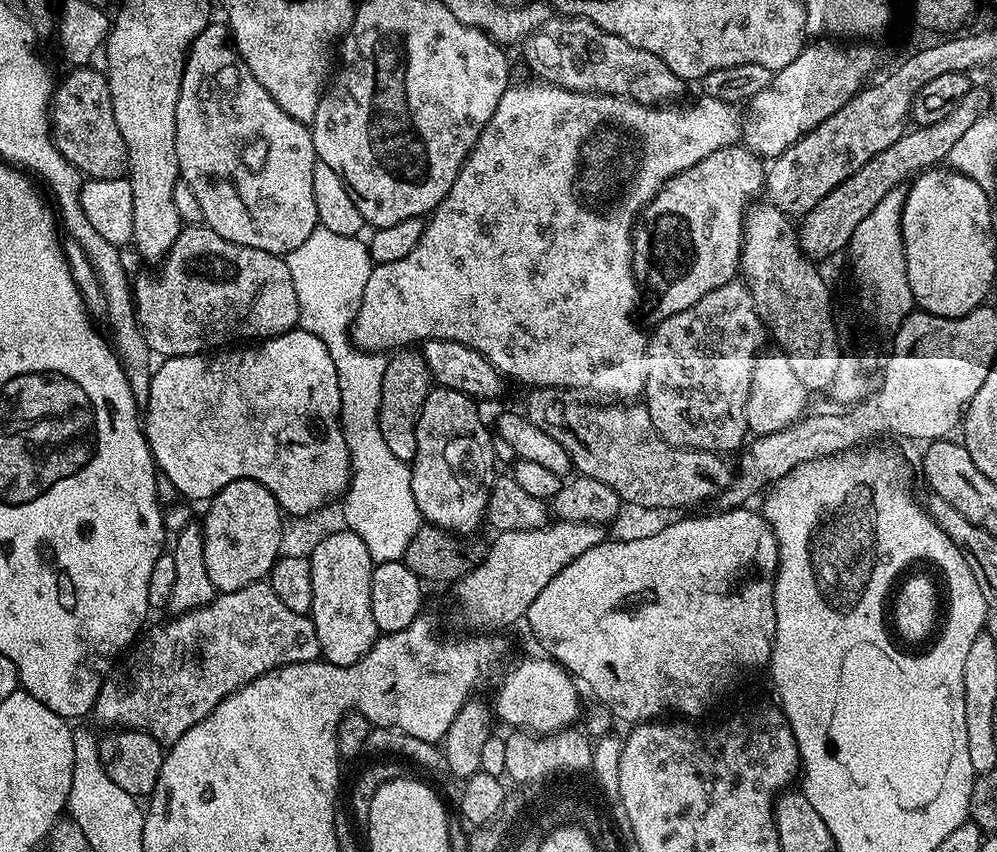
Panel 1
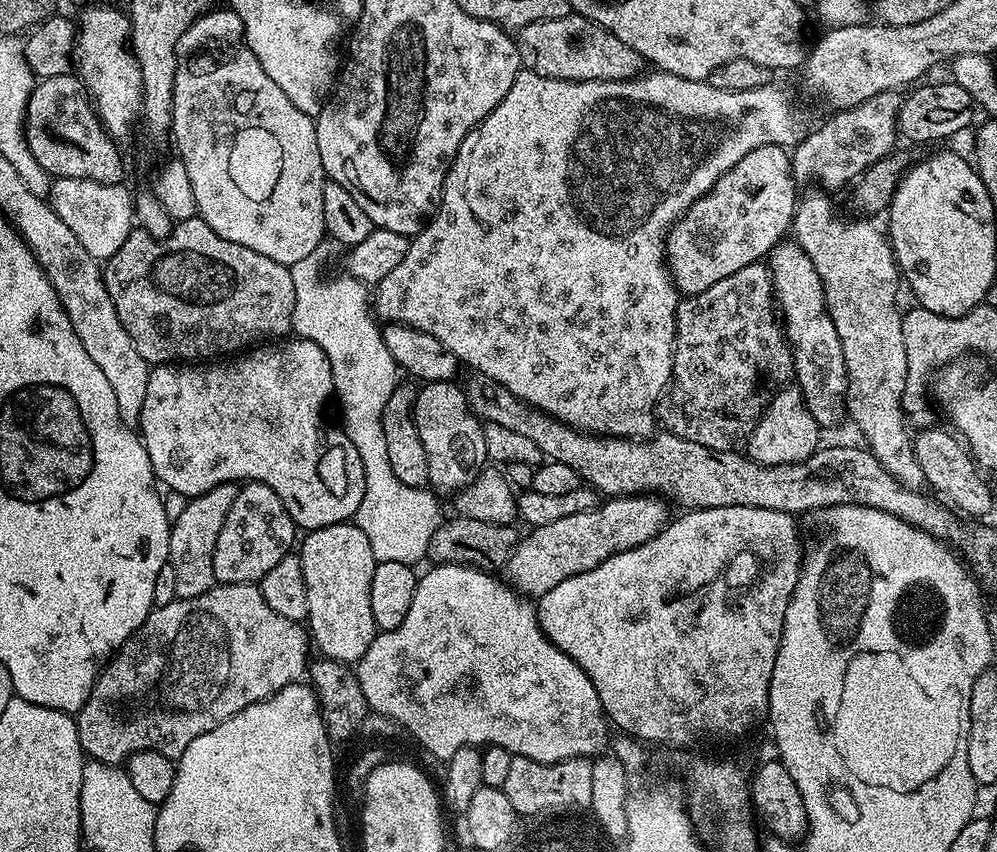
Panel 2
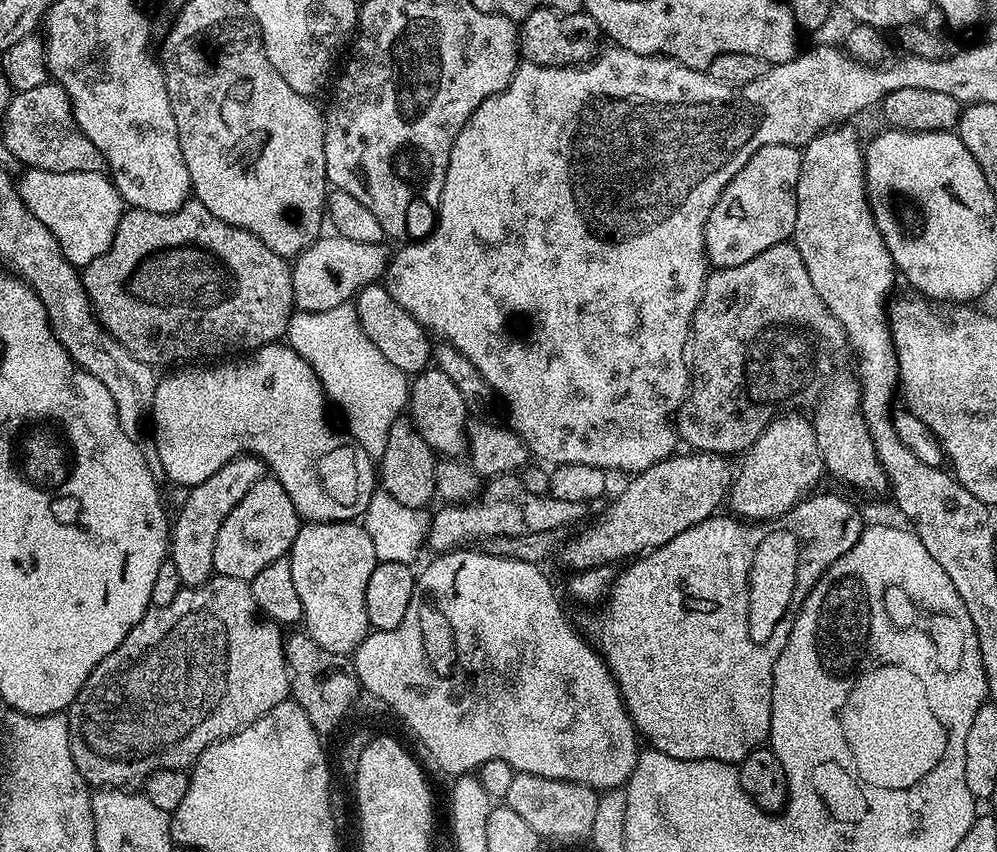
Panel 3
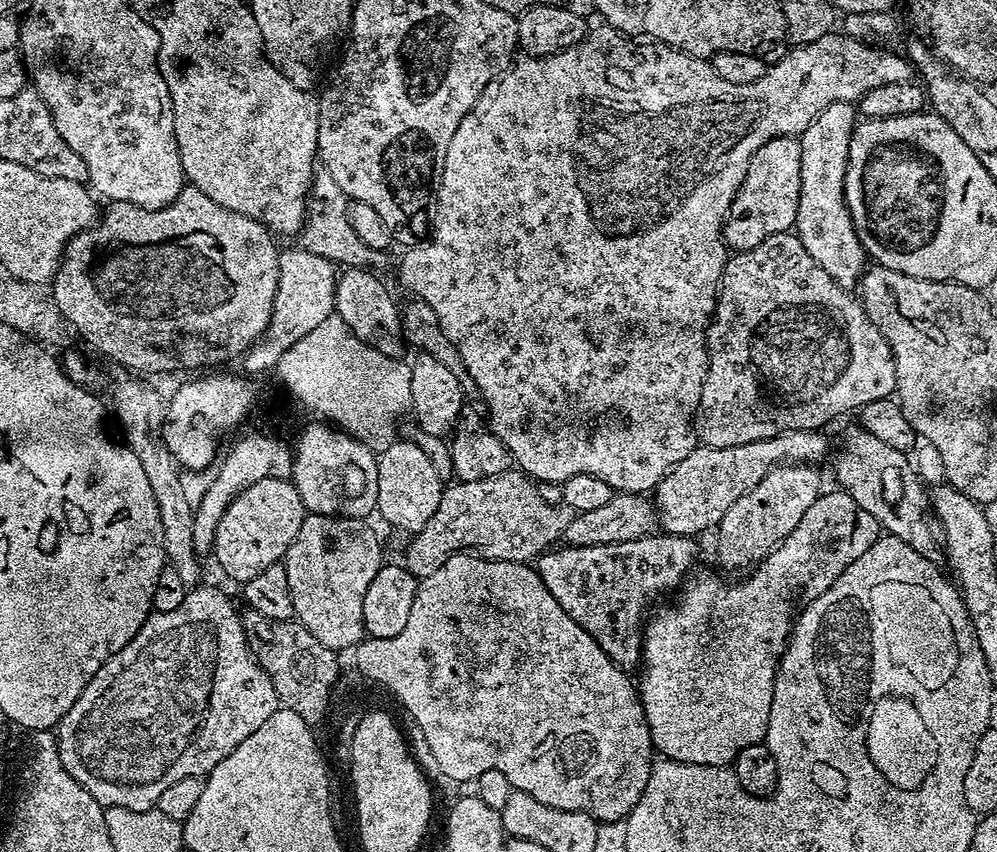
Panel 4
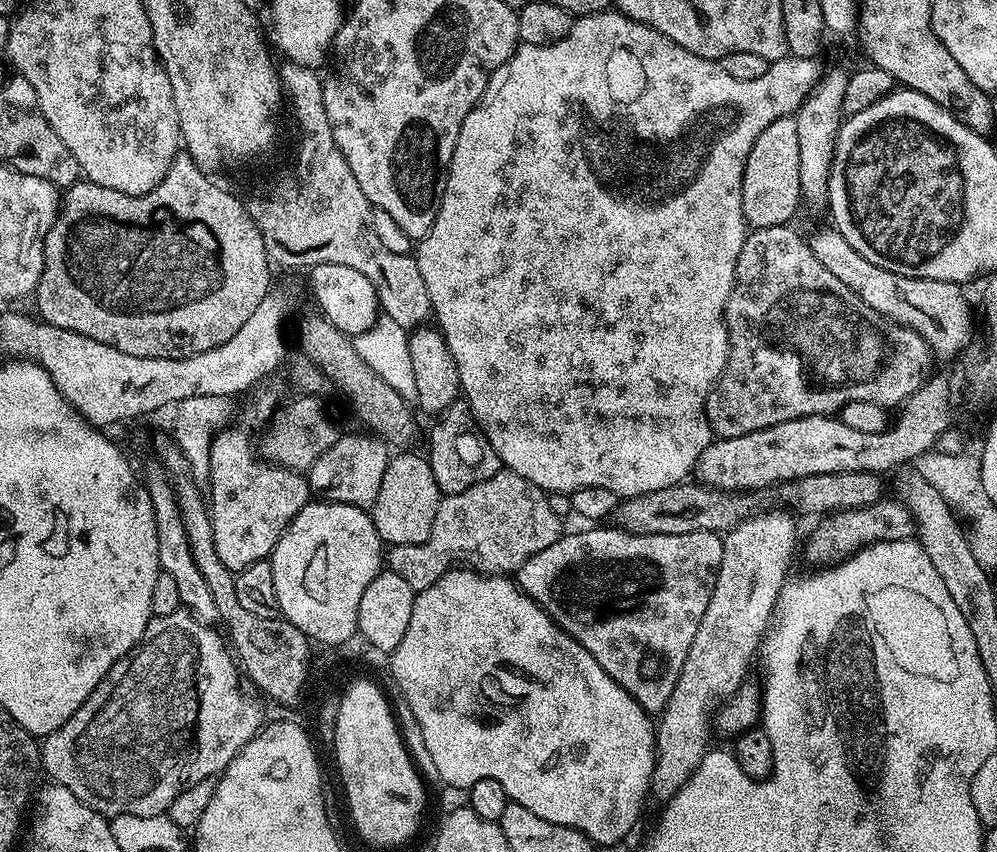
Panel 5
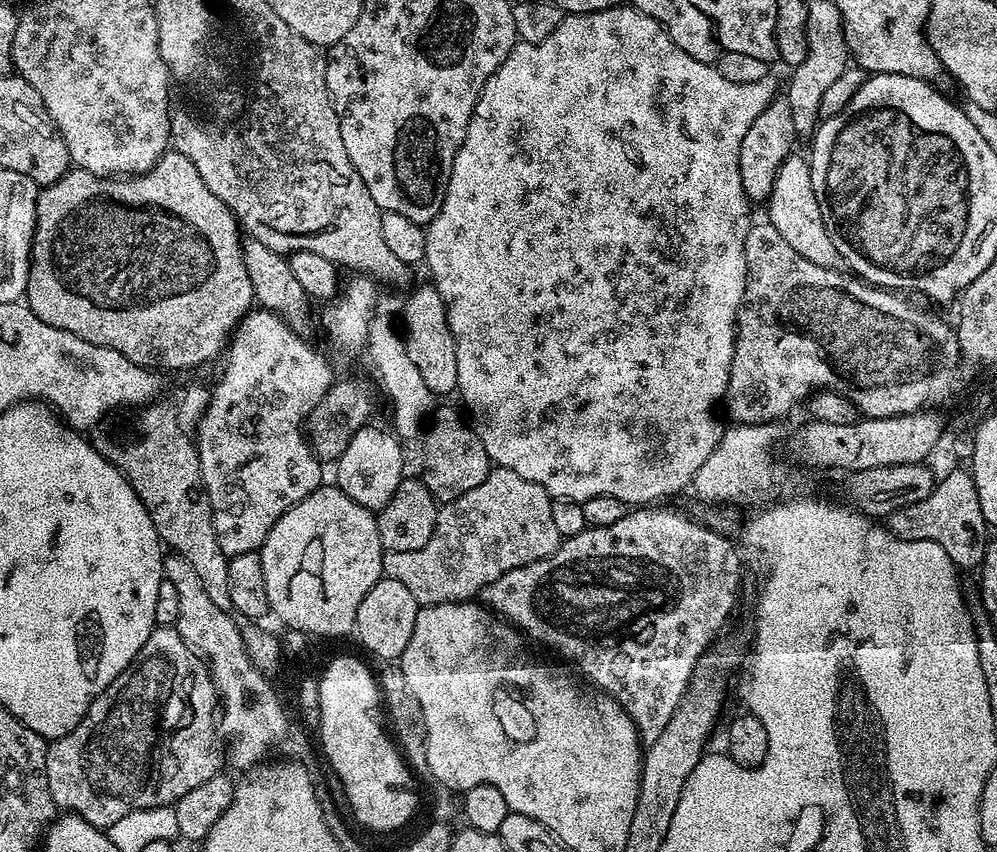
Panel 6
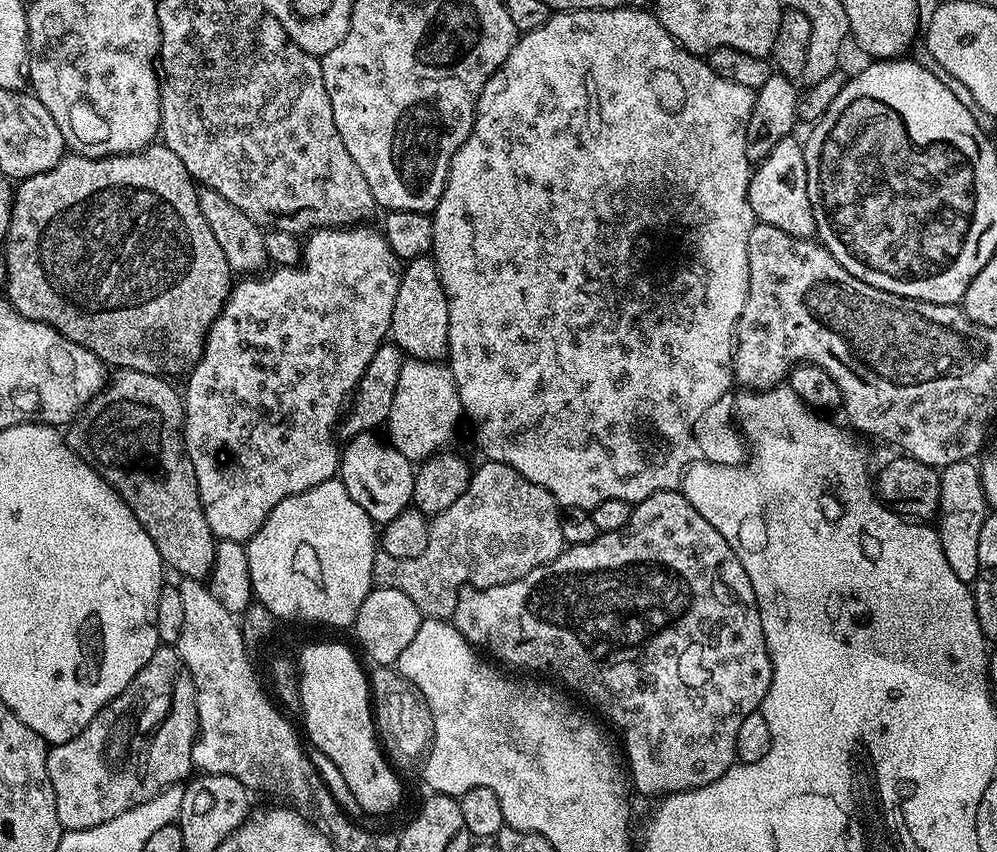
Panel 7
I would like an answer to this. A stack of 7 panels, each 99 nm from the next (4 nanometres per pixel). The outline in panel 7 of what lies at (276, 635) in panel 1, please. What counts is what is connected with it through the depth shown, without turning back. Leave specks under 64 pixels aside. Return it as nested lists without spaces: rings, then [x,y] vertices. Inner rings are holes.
[[[161,646],[156,649],[154,658],[138,670],[130,686],[98,710],[82,734],[70,738],[70,742],[49,747],[48,769],[61,829],[73,832],[86,830],[90,826],[102,826],[102,822],[118,818],[118,814],[154,798],[171,784],[183,785],[194,772],[192,747],[195,741],[196,695],[192,679],[180,661],[179,651],[172,646]]]

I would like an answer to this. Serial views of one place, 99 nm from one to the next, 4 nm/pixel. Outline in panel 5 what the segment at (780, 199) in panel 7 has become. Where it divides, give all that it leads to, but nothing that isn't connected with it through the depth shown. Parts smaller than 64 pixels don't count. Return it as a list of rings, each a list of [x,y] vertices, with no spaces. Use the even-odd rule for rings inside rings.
[[[825,228],[812,237],[809,235],[806,247],[814,254],[814,258],[818,258],[818,262],[822,262],[822,266],[826,266],[826,270],[830,270],[830,274],[834,274],[834,278],[838,278],[838,282],[850,286],[850,290],[854,290],[854,294],[858,294],[866,306],[893,324],[901,324],[911,332],[917,332],[928,343],[928,351],[933,357],[941,356],[951,361],[973,343],[972,308],[967,298],[960,293],[961,285],[926,278],[906,278],[906,274],[882,270],[882,266],[866,262],[866,258],[853,250],[835,228]]]

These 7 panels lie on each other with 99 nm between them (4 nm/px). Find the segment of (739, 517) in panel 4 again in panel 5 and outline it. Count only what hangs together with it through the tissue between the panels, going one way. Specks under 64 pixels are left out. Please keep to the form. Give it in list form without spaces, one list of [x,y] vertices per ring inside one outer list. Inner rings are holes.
[[[760,510],[755,515],[746,517],[736,528],[727,531],[723,537],[724,549],[722,562],[716,572],[716,585],[710,594],[710,606],[698,622],[694,642],[688,651],[686,662],[678,674],[678,682],[659,717],[656,729],[656,765],[652,775],[651,799],[667,802],[682,790],[682,786],[694,774],[699,764],[703,764],[708,752],[708,739],[714,733],[714,717],[724,701],[730,699],[745,683],[752,656],[757,655],[764,633],[770,627],[773,612],[776,611],[776,599],[780,597],[782,586],[789,579],[788,563],[792,560],[792,551],[796,548],[796,524],[792,521],[793,513],[766,512]]]

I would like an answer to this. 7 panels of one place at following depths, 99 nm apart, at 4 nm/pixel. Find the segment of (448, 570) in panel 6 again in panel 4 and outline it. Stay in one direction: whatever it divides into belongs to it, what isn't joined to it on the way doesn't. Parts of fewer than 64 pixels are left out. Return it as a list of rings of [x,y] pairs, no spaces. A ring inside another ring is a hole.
[[[519,470],[478,478],[474,482],[452,482],[445,487],[430,522],[409,539],[412,541],[402,563],[408,573],[417,578],[434,574],[438,566],[458,552],[522,564],[549,551],[552,542],[561,539],[573,515],[572,508],[564,503],[546,502],[546,498],[538,494],[536,484]]]

